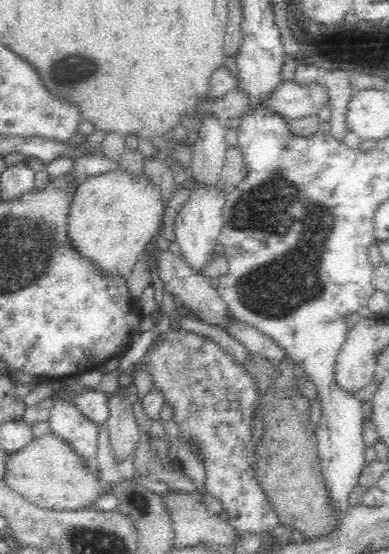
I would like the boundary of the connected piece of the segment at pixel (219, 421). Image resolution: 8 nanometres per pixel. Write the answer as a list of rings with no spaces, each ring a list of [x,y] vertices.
[[[182,328],[172,331],[140,362],[148,362],[155,384],[164,391],[167,403],[175,409],[173,419],[180,424],[181,432],[198,439],[206,465],[206,489],[223,502],[223,510],[229,514],[229,523],[240,535],[260,536],[277,529],[278,517],[254,476],[251,424],[254,411],[259,410],[260,396],[254,391],[254,383],[242,369],[242,364],[225,353],[212,339]]]

